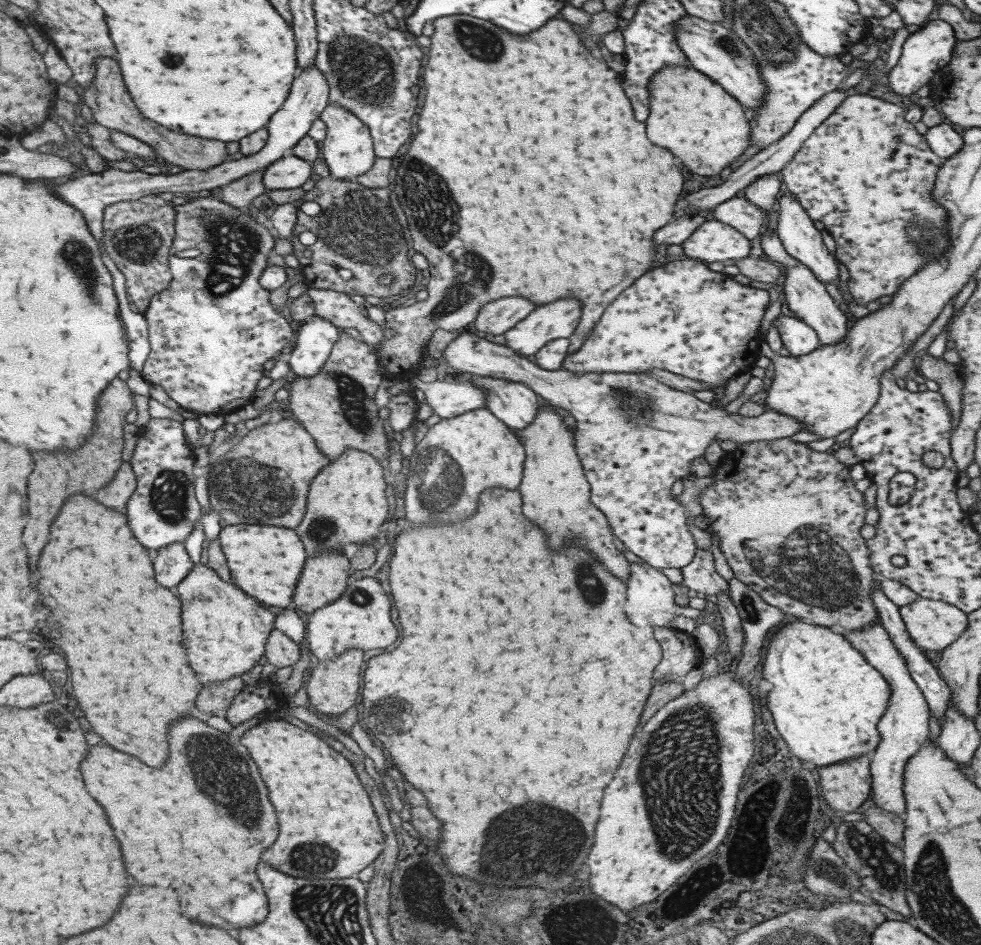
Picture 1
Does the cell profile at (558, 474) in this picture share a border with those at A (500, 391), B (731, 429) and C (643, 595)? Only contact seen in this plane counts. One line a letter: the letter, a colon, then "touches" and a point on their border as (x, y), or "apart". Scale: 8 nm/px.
A: touches (531, 421)
B: touches (586, 480)
C: touches (627, 572)

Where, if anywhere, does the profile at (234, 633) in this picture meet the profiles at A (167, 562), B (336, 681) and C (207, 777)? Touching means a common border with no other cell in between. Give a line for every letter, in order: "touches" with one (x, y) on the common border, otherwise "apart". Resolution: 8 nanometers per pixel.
A: touches (185, 577)
B: apart
C: apart

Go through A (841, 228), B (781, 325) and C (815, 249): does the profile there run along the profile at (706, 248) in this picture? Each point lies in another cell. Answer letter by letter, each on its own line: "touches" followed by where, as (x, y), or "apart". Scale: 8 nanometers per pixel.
A: apart
B: apart
C: apart

